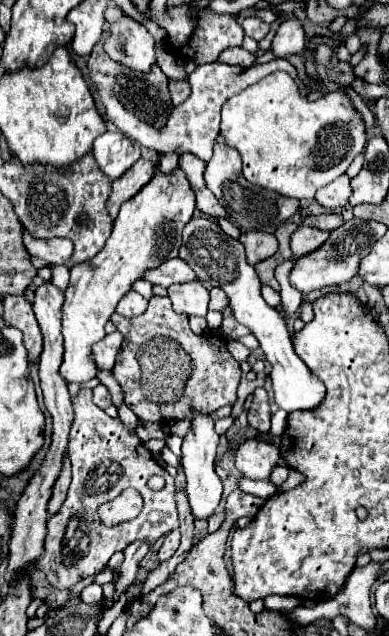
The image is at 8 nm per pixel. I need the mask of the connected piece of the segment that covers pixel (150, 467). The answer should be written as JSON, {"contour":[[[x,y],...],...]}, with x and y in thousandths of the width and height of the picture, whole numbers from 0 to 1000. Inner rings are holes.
{"contour":[[[234,610],[203,613],[198,626],[188,626],[188,642],[193,664],[183,673],[172,708],[172,720],[188,730],[188,755],[157,802],[121,821],[126,836],[116,846],[121,865],[131,868],[131,890],[147,899],[141,925],[183,925],[203,912],[254,903],[280,877],[296,868],[321,865],[321,858],[342,849],[383,849],[388,855],[398,855],[414,843],[460,830],[445,752],[398,726],[373,698],[347,682],[332,682],[306,657],[275,654],[254,638],[239,635]],[[393,745],[424,752],[424,767],[409,774],[393,774],[378,764],[378,755]],[[321,767],[352,767],[368,780],[362,808],[290,830],[260,827],[260,821],[244,818],[249,796],[301,783]]]}

